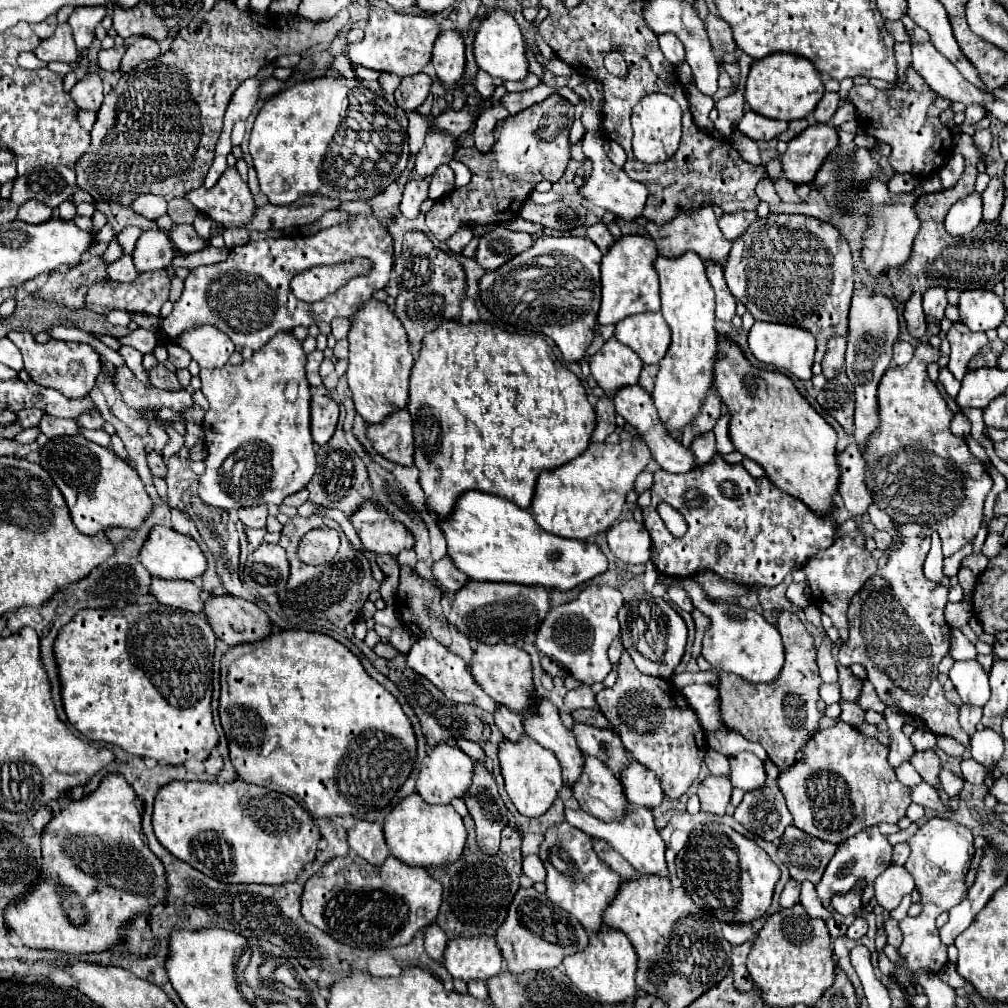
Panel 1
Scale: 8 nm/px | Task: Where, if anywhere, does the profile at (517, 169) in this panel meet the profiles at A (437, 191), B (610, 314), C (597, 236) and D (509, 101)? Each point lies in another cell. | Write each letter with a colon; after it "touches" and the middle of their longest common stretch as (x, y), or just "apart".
A: touches (445, 194)
B: apart
C: apart
D: touches (528, 106)

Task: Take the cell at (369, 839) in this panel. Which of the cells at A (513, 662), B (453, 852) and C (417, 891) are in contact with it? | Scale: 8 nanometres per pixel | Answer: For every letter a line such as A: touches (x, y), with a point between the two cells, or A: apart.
A: apart
B: touches (385, 840)
C: touches (367, 860)

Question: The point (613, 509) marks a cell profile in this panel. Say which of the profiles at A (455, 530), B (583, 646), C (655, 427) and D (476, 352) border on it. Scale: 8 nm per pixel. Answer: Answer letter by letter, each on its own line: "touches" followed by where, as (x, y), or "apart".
A: touches (554, 534)
B: apart
C: touches (642, 442)
D: touches (553, 468)

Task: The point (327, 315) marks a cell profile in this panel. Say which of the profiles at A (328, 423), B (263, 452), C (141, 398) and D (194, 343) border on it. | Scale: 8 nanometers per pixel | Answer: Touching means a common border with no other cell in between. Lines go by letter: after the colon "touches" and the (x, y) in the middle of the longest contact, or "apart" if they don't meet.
A: apart
B: touches (273, 336)
C: apart
D: touches (213, 326)

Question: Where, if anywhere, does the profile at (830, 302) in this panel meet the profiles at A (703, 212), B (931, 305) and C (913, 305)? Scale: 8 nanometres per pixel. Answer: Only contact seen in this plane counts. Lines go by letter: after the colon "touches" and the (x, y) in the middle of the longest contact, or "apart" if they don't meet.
A: touches (728, 253)
B: apart
C: apart

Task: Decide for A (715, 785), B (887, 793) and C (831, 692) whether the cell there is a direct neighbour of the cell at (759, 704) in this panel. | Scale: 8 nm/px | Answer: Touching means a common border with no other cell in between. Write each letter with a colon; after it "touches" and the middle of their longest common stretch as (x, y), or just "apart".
A: apart
B: touches (807, 739)
C: touches (819, 694)

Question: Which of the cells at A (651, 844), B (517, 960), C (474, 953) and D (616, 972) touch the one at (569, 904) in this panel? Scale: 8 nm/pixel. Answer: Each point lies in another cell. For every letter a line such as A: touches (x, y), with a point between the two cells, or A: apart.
A: touches (578, 828)
B: touches (568, 911)
C: apart
D: touches (597, 931)

